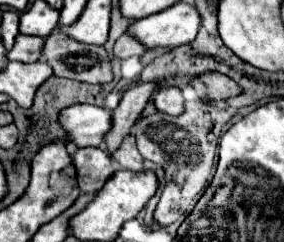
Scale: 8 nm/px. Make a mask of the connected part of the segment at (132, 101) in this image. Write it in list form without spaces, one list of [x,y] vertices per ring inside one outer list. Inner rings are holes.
[[[137,83],[125,91],[123,99],[119,101],[117,109],[113,111],[111,129],[103,137],[107,143],[109,155],[113,155],[119,149],[119,145],[123,143],[123,139],[129,135],[129,129],[133,127],[133,123],[137,121],[137,117],[141,115],[141,111],[145,109],[145,105],[153,93],[155,93],[153,83],[141,83],[141,85]]]

